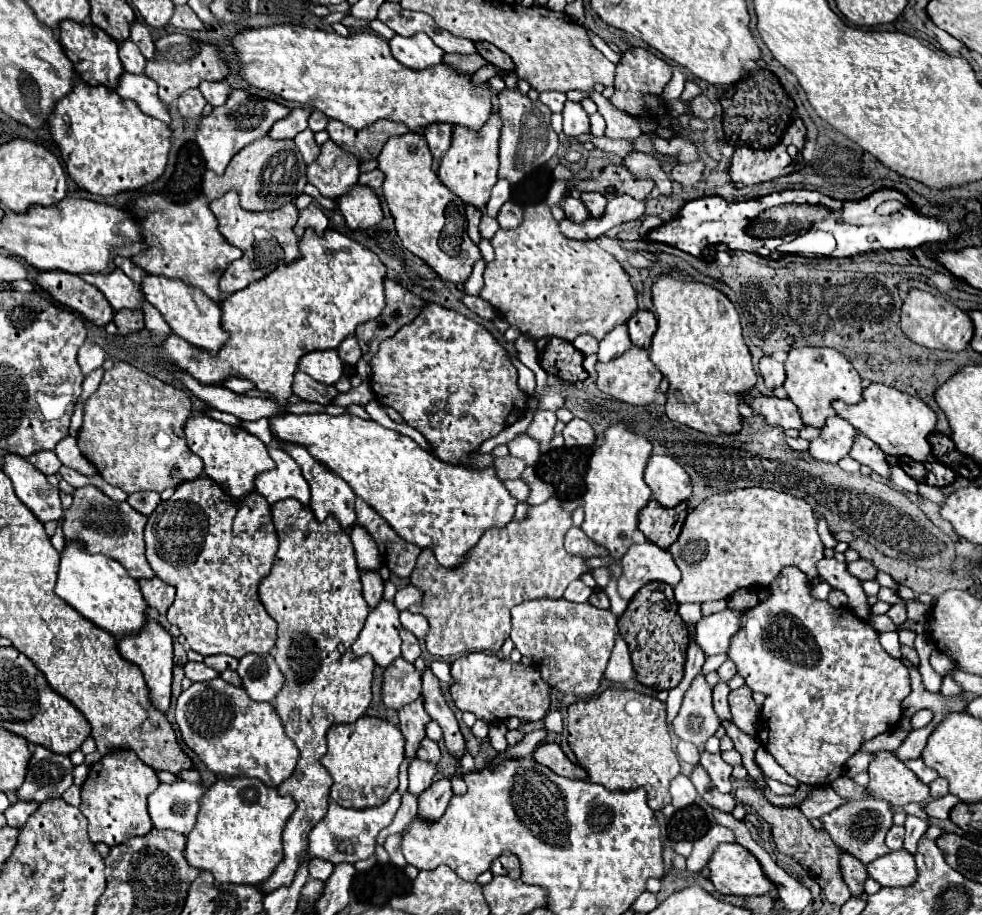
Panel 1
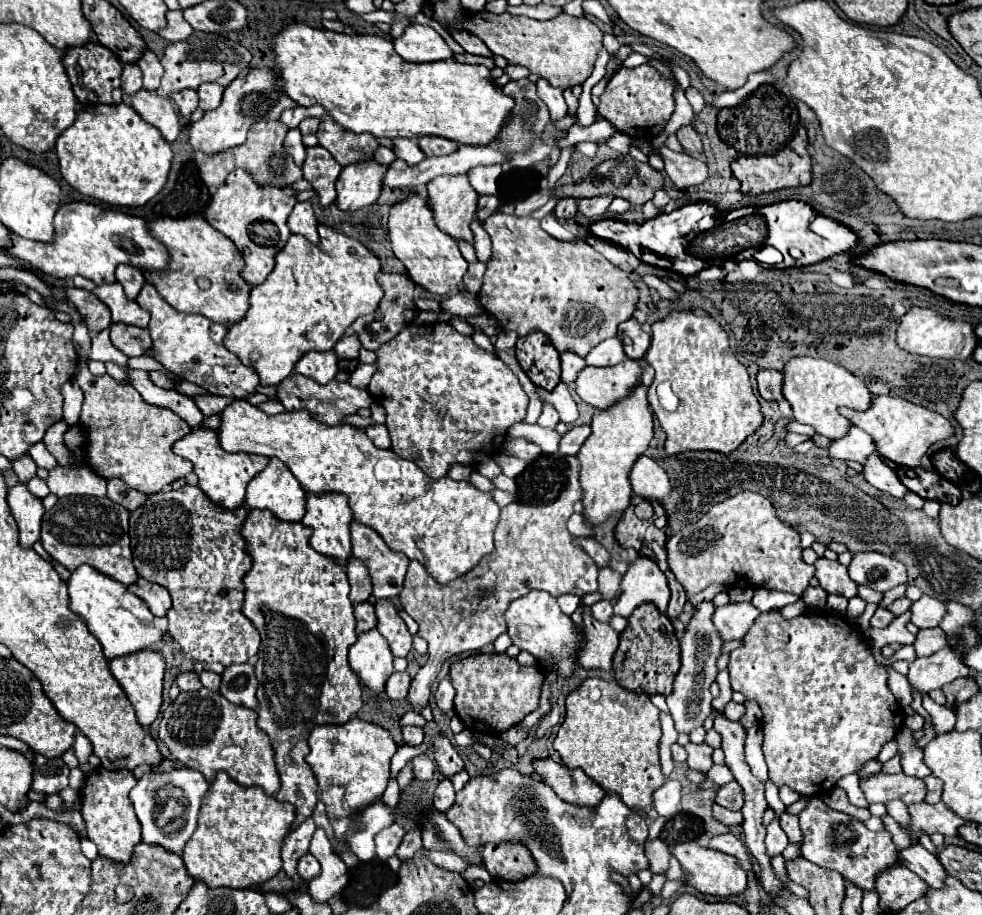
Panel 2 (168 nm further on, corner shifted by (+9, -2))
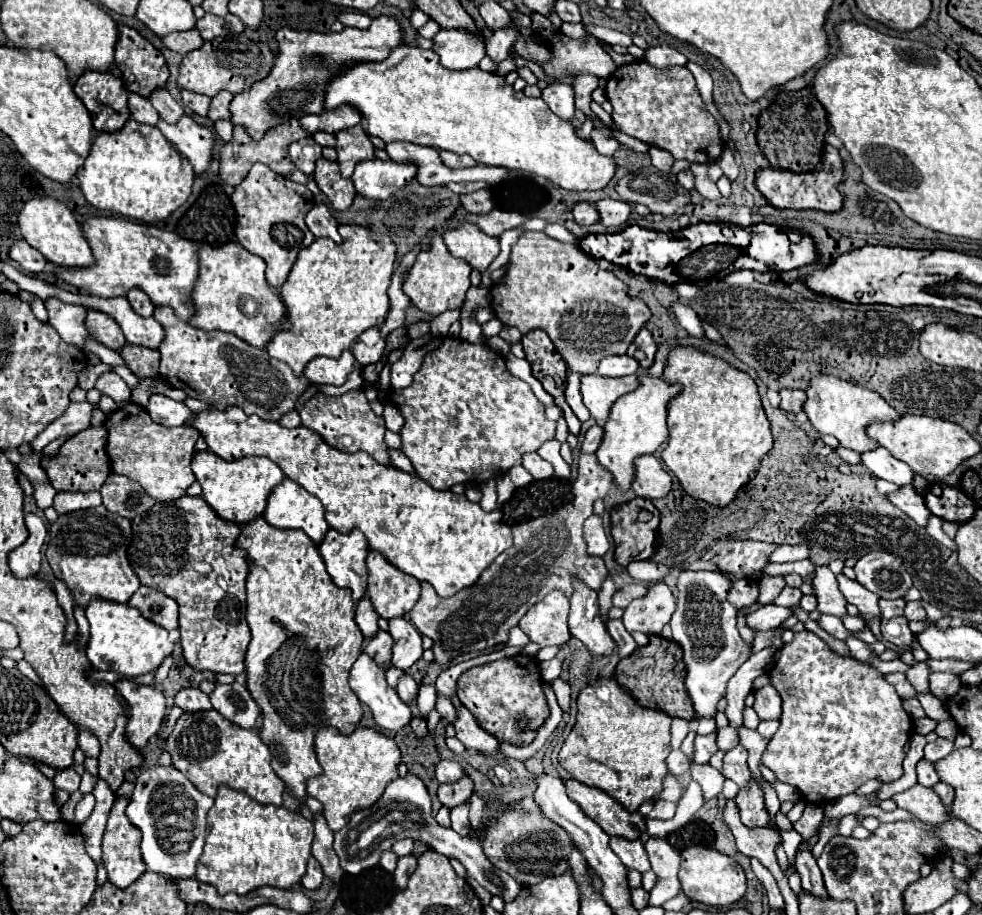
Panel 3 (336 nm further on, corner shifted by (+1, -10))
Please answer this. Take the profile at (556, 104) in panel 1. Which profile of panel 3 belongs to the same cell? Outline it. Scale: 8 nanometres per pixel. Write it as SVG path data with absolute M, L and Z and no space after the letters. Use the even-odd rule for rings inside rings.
M549 83L543 89L541 99L549 105L549 109L555 115L561 115L561 119L573 119L575 115L575 101L573 101L573 87L569 83Z

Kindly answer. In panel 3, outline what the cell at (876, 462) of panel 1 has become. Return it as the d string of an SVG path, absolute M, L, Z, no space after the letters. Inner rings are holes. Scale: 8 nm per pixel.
M909 485L909 487L901 487L895 493L889 493L889 501L893 505L897 505L907 517L911 517L919 527L927 527L929 521L929 509L923 501L923 497Z

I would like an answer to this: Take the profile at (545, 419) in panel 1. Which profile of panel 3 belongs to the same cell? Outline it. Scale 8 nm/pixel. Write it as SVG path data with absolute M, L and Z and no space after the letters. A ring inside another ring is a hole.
M537 453L525 455L523 467L525 467L535 479L549 479L549 477L553 477L553 465L551 465L549 461L545 461L543 457L539 457Z

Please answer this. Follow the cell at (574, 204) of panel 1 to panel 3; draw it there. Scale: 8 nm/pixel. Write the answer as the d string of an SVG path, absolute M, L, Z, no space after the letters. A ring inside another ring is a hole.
M577 203L573 207L573 217L579 225L593 225L599 221L599 211L593 203Z

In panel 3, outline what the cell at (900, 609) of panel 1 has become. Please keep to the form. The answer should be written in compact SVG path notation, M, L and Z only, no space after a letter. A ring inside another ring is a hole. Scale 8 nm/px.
M921 601L907 603L907 607L905 607L905 619L909 619L909 621L925 621L927 619L927 613L925 613Z

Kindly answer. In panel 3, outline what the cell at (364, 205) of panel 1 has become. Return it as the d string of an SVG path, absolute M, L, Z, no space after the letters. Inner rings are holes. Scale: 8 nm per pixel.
M365 159L355 167L353 183L359 195L367 199L389 199L397 189L407 185L417 175L415 163L397 163L393 159Z

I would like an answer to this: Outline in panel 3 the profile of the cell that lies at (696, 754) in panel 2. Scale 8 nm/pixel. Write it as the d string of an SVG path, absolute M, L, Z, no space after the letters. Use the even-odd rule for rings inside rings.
M717 731L695 737L695 759L693 759L695 763L709 763L711 755L717 751L715 739L717 739Z

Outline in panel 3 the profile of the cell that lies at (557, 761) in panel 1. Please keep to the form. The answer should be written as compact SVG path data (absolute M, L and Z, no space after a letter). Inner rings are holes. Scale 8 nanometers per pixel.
M575 779L565 781L567 795L611 837L639 839L645 831L645 817L639 811L627 811L601 789L587 787Z

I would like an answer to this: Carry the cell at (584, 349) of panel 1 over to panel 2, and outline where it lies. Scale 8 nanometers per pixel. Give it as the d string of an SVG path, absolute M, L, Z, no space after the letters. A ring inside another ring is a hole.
M573 351L561 353L561 381L571 383L577 379L577 371L585 367L585 359Z

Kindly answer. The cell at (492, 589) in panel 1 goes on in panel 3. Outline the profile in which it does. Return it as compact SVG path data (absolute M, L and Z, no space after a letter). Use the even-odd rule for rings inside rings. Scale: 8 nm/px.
M595 453L579 455L579 473L573 483L573 499L551 515L515 525L513 547L503 551L473 587L443 599L433 591L433 587L421 583L421 599L411 611L411 621L421 635L433 639L437 663L445 665L461 653L481 653L499 643L507 643L511 627L515 627L521 617L549 591L559 589L569 597L573 577L583 579L595 591L601 589L607 569L601 557L587 555L583 523L593 515L595 499L603 499L611 485L613 475L597 461Z

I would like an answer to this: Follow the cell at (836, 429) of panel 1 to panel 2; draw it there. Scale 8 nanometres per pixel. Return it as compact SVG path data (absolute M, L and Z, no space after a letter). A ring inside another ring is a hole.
M855 425L849 427L845 437L835 439L827 445L827 455L831 459L843 459L843 461L851 459L857 463L863 463L865 457L869 457L869 453L873 453L873 451L875 451L873 439Z

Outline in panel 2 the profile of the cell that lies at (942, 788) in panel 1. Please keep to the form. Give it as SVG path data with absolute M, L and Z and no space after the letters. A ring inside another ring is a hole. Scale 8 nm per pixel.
M929 775L923 779L925 785L927 785L927 795L925 795L925 803L937 803L941 801L941 793L943 793L943 783L941 779Z

